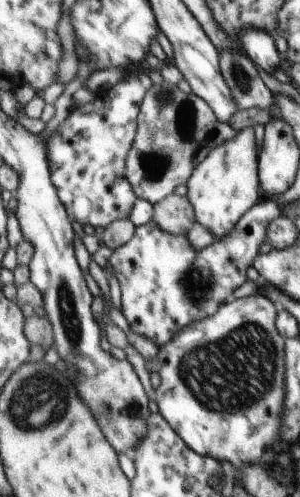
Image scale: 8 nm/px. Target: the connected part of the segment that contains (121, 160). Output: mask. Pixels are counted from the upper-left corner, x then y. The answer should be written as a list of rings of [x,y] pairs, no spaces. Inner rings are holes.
[[[141,70],[137,73],[135,77],[129,78],[127,81],[123,82],[122,84],[117,84],[111,90],[102,90],[97,92],[97,98],[94,101],[77,105],[69,115],[69,118],[63,122],[63,124],[59,125],[59,128],[55,130],[55,132],[49,138],[49,160],[52,164],[52,179],[54,183],[57,185],[58,191],[60,192],[60,197],[62,201],[65,203],[65,206],[68,208],[69,216],[72,217],[73,221],[78,221],[81,224],[90,224],[94,228],[104,228],[106,229],[110,224],[113,224],[115,221],[121,219],[129,219],[133,207],[136,206],[136,202],[138,201],[139,197],[133,185],[129,182],[128,175],[127,175],[127,158],[129,151],[132,150],[132,144],[136,139],[136,134],[138,131],[138,117],[140,116],[140,110],[142,104],[144,103],[145,97],[147,96],[148,92],[155,87],[153,80],[149,78],[149,74],[145,72],[141,72]]]

